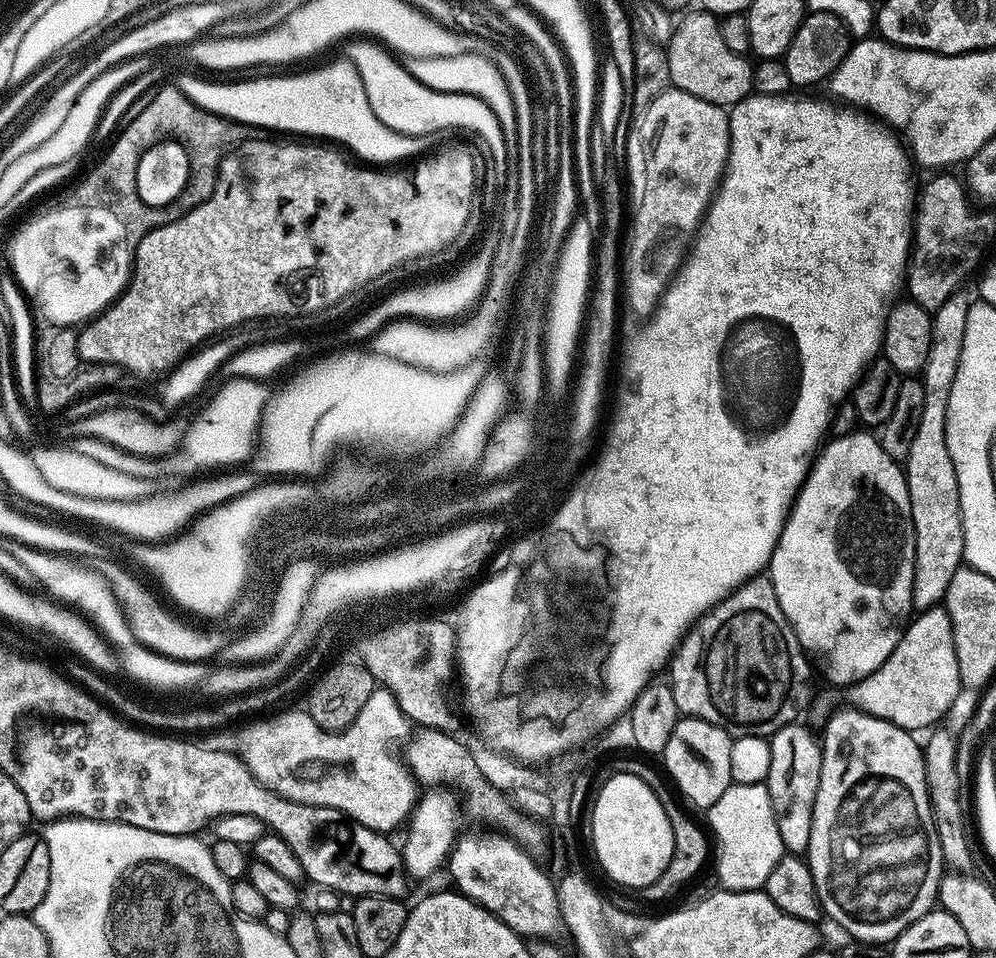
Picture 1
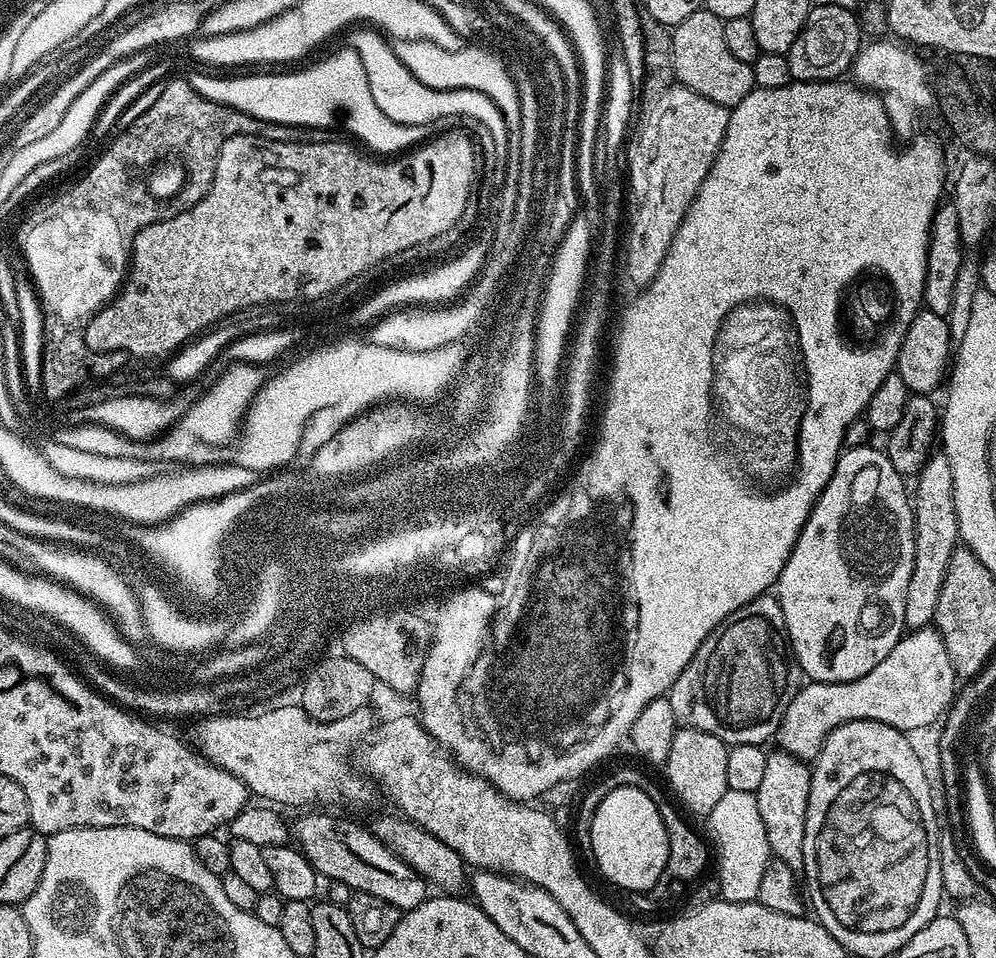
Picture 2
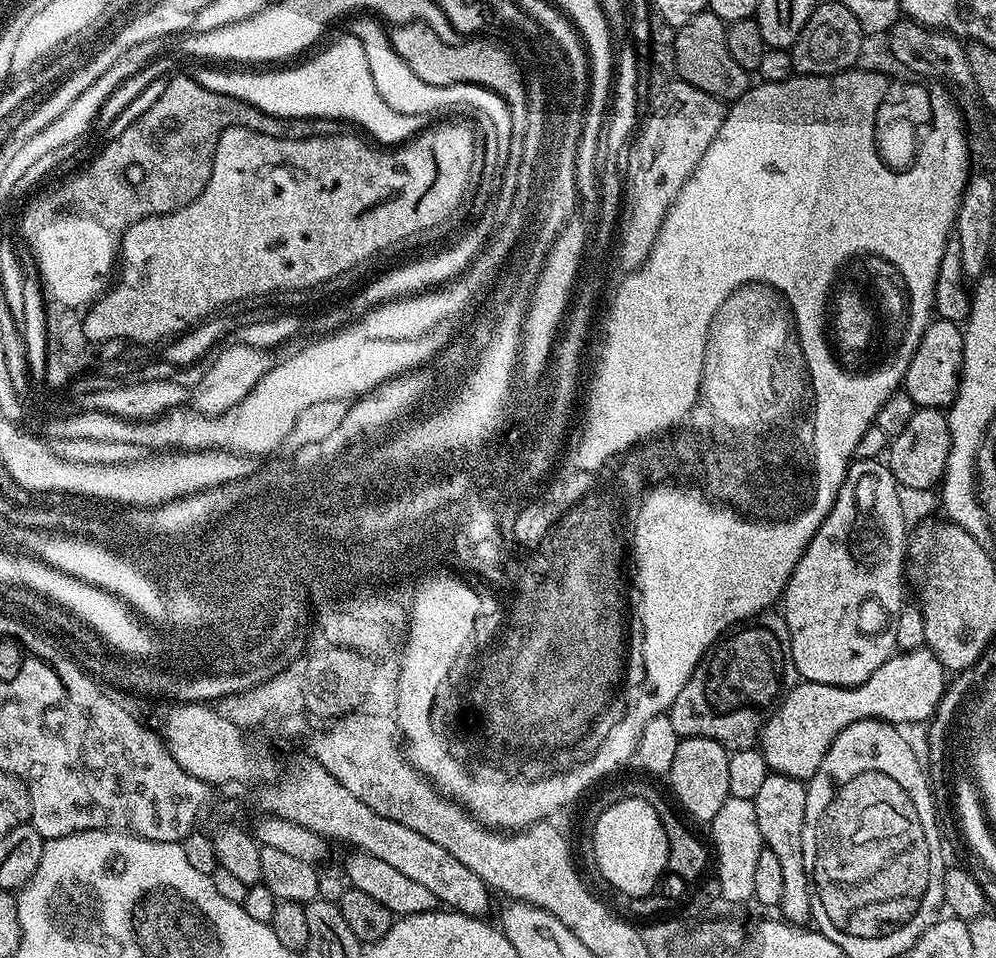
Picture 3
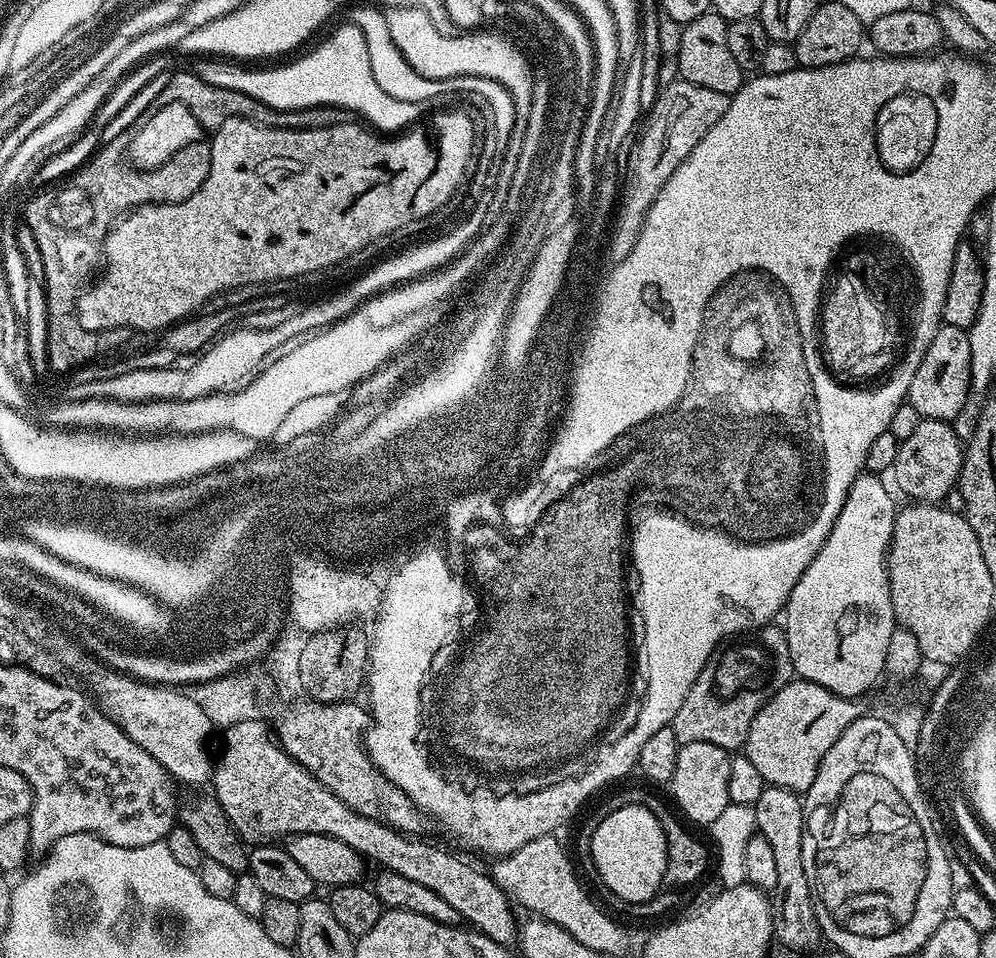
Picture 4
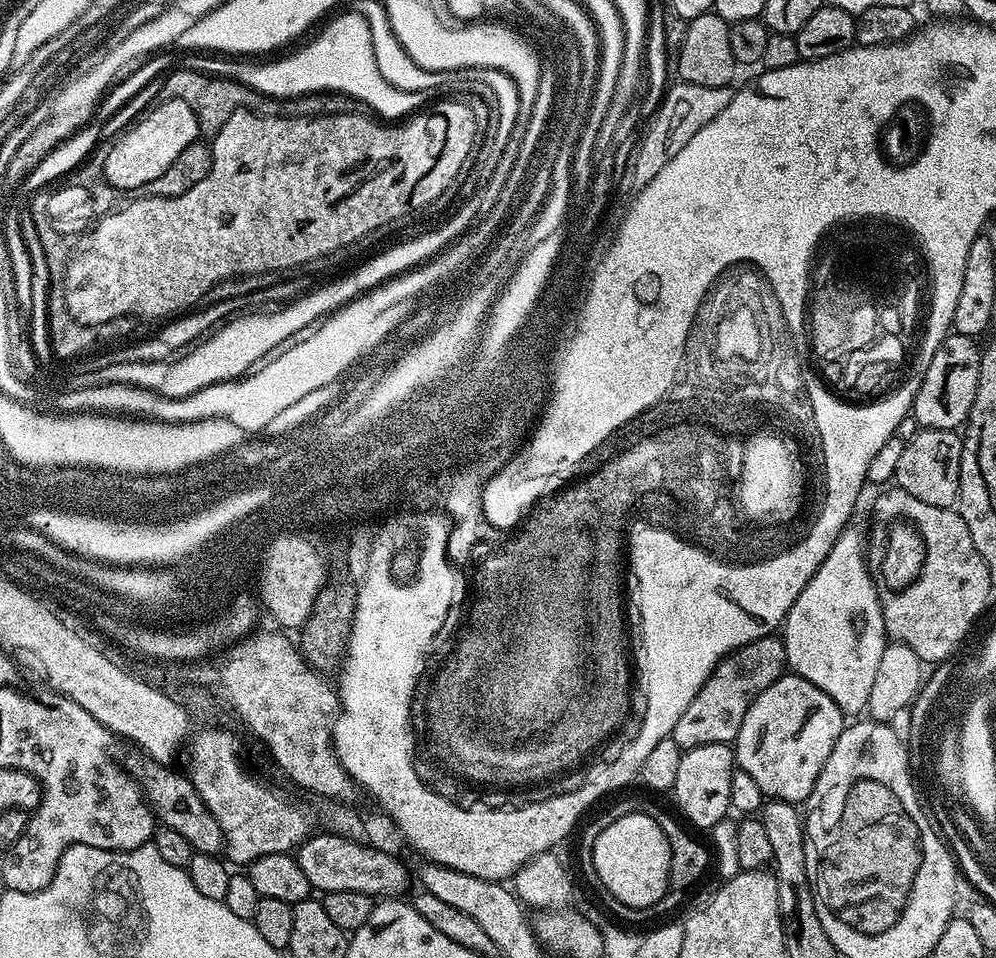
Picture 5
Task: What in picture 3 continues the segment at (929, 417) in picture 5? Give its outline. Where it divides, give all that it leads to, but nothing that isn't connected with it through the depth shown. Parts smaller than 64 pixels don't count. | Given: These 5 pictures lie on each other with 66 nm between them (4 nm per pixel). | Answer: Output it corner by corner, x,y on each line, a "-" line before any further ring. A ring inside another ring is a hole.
936,318
926,326
920,345
912,352
902,385
902,391
910,396
916,408
947,409
960,385
963,353
964,334
957,321

